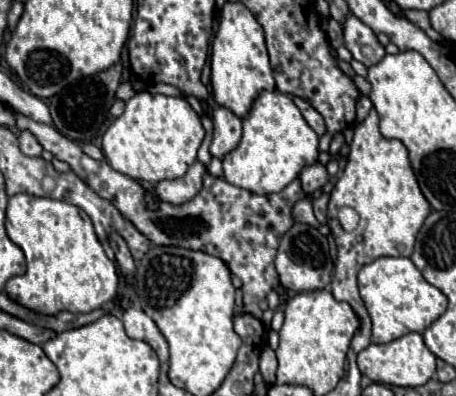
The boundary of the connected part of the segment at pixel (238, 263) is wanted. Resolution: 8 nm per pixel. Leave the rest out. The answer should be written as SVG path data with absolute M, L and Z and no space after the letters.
M16 114L16 124L20 130L30 130L38 142L42 144L44 150L50 150L56 158L64 160L70 164L70 168L102 198L110 200L134 226L148 236L152 244L160 246L180 246L188 250L202 250L210 256L222 258L228 262L230 272L236 274L242 280L242 290L244 290L244 310L256 318L262 316L262 310L258 308L258 302L274 288L280 286L278 274L274 268L274 256L280 244L280 238L292 228L294 218L292 218L292 208L298 200L304 198L302 186L298 180L290 182L284 190L268 196L258 196L252 194L244 188L232 186L224 178L216 178L212 174L204 176L204 186L196 194L196 198L188 200L182 206L174 206L168 202L158 202L158 210L152 212L146 208L144 202L144 188L116 172L106 160L98 162L84 154L84 150L64 138L54 126L34 122L28 116Z

